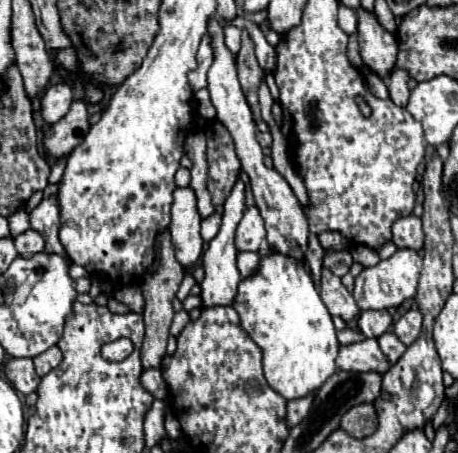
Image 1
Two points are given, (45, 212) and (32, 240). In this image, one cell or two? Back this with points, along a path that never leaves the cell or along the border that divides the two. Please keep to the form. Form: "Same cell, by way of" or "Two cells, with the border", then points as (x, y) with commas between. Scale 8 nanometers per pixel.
Two cells, with the border (31, 228), (41, 232), (41, 234), (45, 236), (45, 250)

